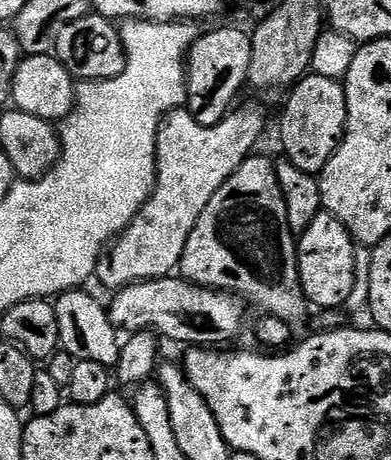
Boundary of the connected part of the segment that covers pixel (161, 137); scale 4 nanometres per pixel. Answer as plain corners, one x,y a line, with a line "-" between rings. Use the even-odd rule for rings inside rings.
256,104
239,108
229,111
224,120
214,126
202,126
184,106
173,108
161,119
160,128
156,131
156,189
144,203
142,211
116,237
111,245
112,253
110,248
106,256
108,269
104,272
104,280
113,284
113,289
119,290
139,280
157,280
173,275
179,269
182,250
186,250
186,238
190,238
190,230
194,230
202,210
206,210
206,202
218,194
222,182
226,182
226,178
230,178
230,174
242,166
244,159
257,151
256,143
264,132
264,112

